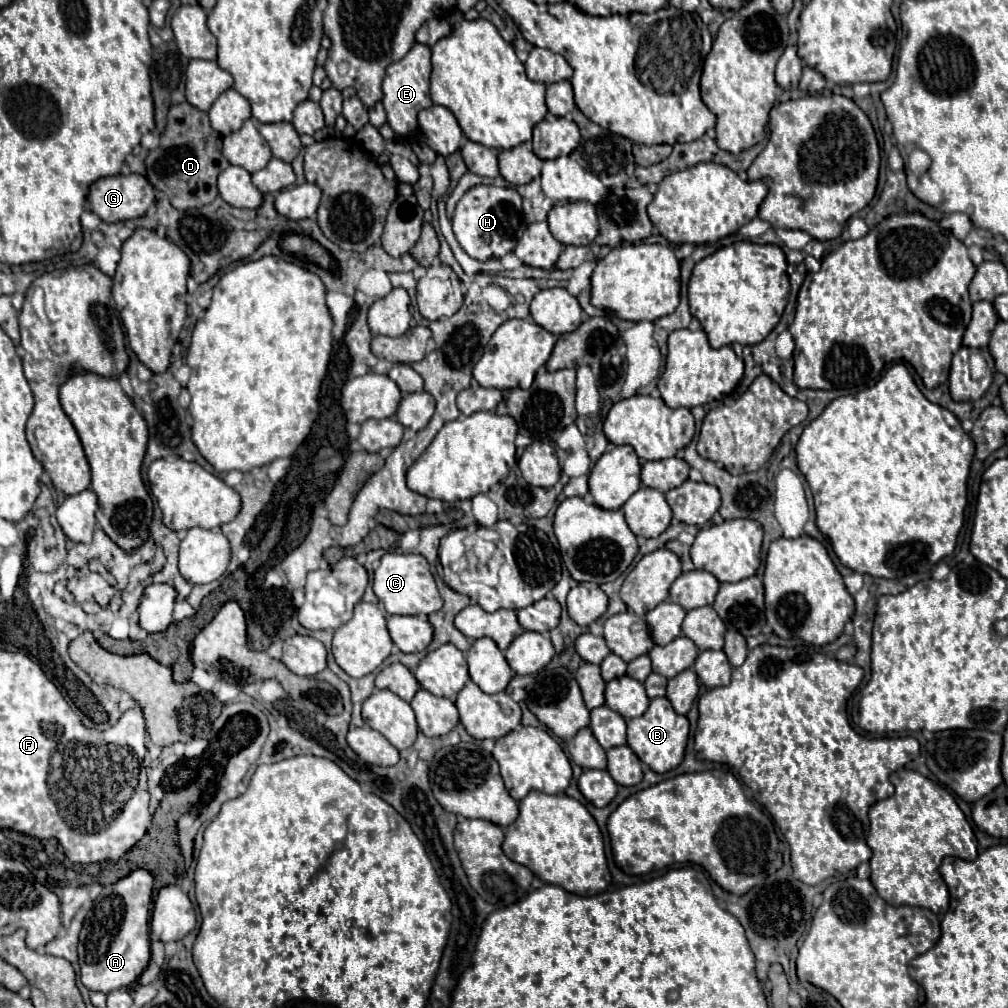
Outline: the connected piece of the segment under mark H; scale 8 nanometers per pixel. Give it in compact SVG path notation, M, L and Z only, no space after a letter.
M473 186L459 200L455 214L451 218L453 232L461 248L471 258L481 262L489 258L503 258L505 254L513 252L521 222L523 222L523 208L521 208L519 192L501 186Z

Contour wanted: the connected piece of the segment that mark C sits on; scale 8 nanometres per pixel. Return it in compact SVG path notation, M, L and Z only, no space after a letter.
M389 552L381 558L379 568L373 574L373 592L387 610L387 614L431 614L443 606L443 598L437 590L435 578L427 560L421 554L395 554Z

